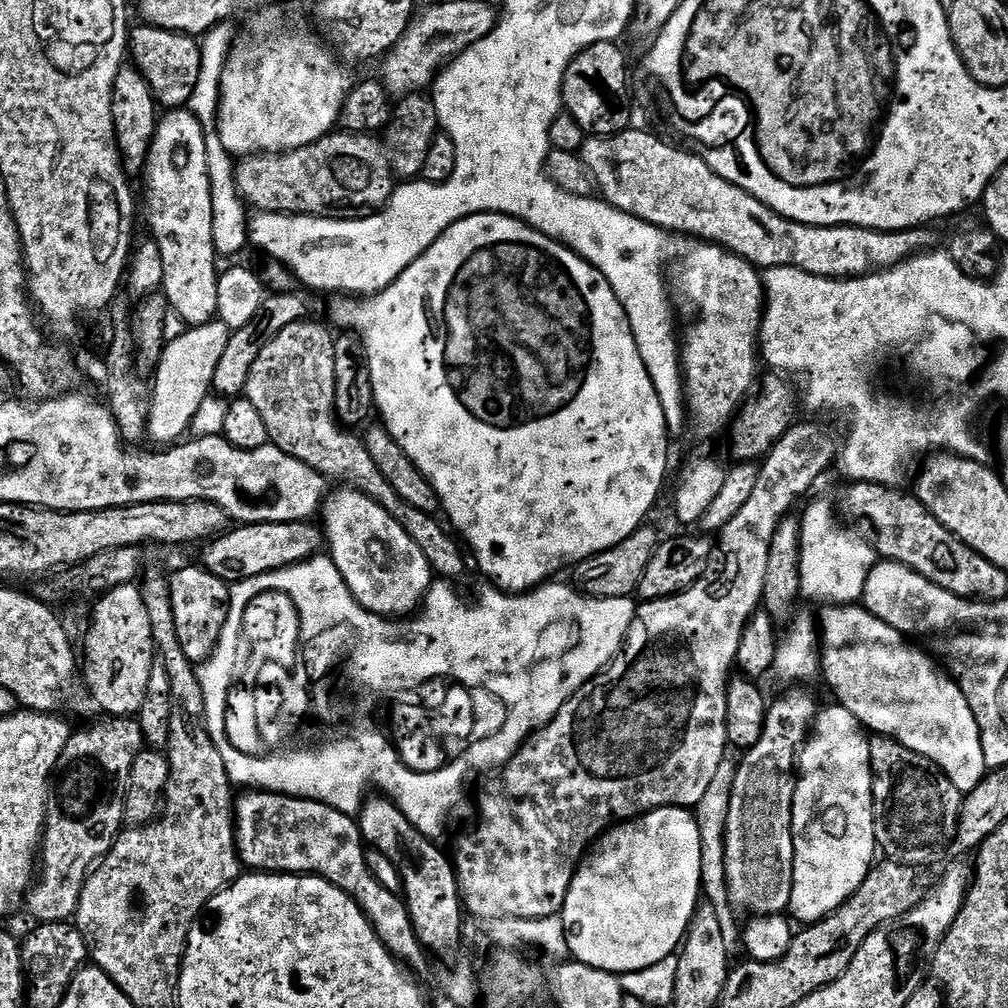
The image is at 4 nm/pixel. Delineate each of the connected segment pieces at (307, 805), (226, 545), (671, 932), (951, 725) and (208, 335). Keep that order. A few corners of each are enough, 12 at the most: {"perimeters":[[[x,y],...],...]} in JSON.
{"perimeters":[[[283,796],[278,874],[311,874],[347,896],[381,881],[353,817]],[[311,523],[247,524],[205,543],[221,578],[309,559]],[[696,817],[617,822],[558,913],[573,961],[623,974],[679,949]],[[862,606],[822,614],[843,708],[967,794],[973,711],[921,647]],[[189,327],[158,356],[147,439],[171,446],[210,396],[226,332]]]}

